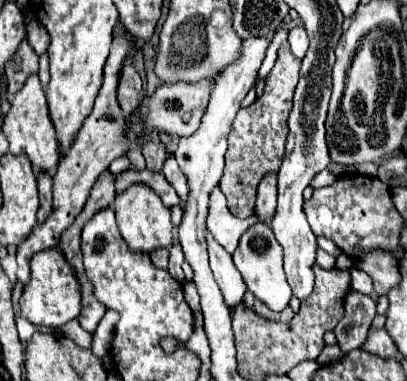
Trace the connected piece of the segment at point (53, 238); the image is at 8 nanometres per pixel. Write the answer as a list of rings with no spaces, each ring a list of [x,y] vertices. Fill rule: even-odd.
[[[129,33],[115,35],[113,41],[111,41],[111,53],[109,53],[107,63],[105,63],[103,85],[99,89],[95,109],[87,117],[81,133],[75,139],[75,143],[65,151],[65,157],[59,161],[57,171],[53,175],[53,211],[49,213],[49,217],[41,225],[33,227],[29,237],[17,249],[17,279],[21,283],[29,281],[29,261],[31,261],[31,257],[35,253],[43,251],[43,249],[51,249],[51,247],[59,245],[61,233],[81,213],[95,179],[103,173],[103,169],[107,169],[111,165],[113,159],[121,157],[131,145],[129,139],[127,139],[127,119],[125,119],[125,115],[123,115],[123,111],[117,103],[117,85],[119,85],[123,63],[127,59],[133,43],[135,43],[135,39]]]

